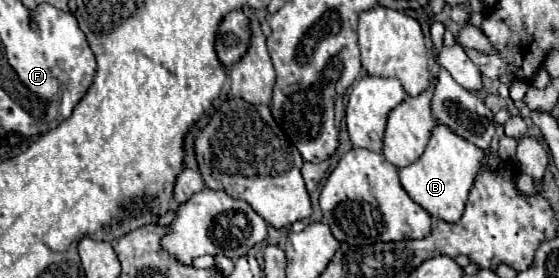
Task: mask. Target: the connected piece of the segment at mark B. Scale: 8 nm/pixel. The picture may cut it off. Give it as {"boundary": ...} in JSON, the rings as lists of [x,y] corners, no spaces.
{"boundary":[[[435,126],[433,136],[423,152],[423,156],[411,164],[399,170],[399,180],[405,192],[433,218],[445,220],[449,224],[455,224],[461,220],[465,200],[469,194],[469,188],[473,186],[475,174],[481,168],[481,150],[469,144],[467,140],[461,140],[459,136],[453,136],[449,128]]]}

